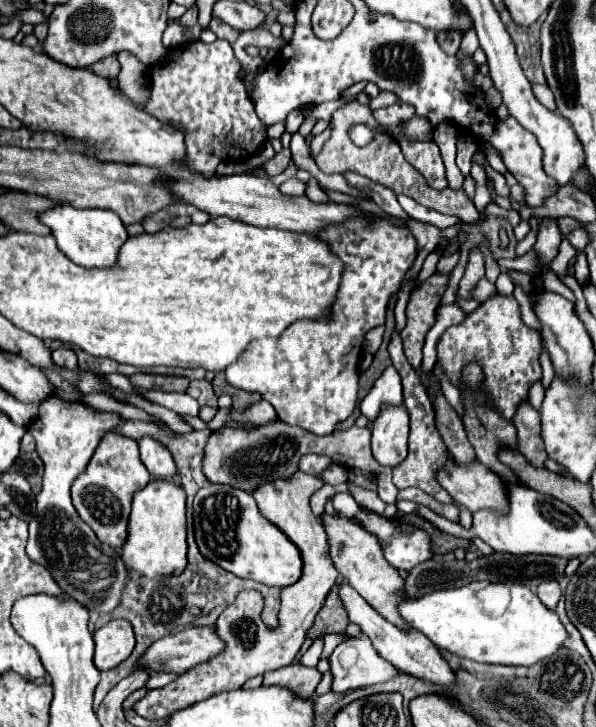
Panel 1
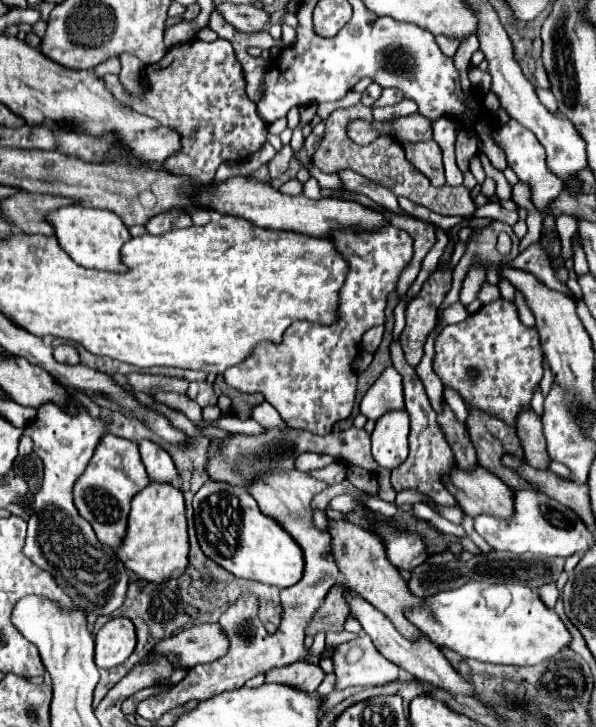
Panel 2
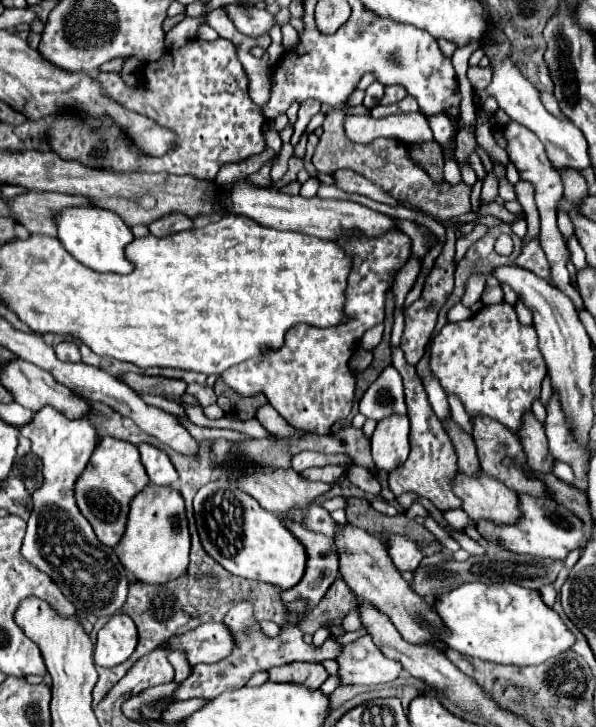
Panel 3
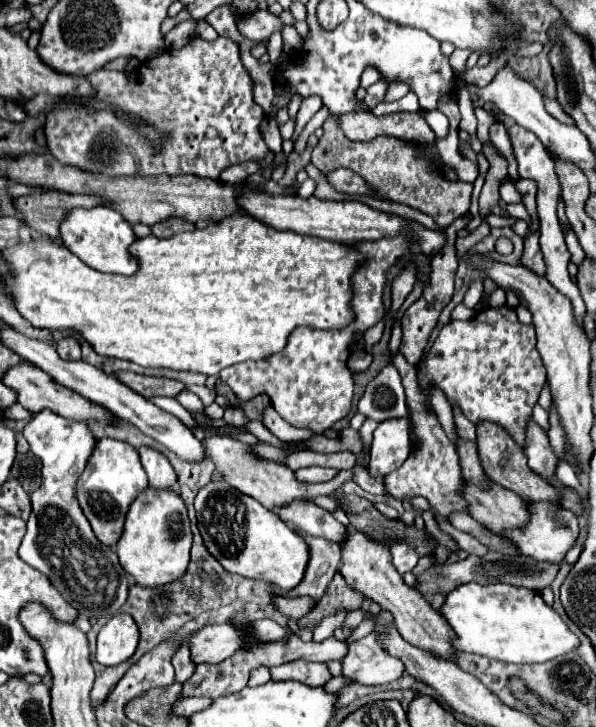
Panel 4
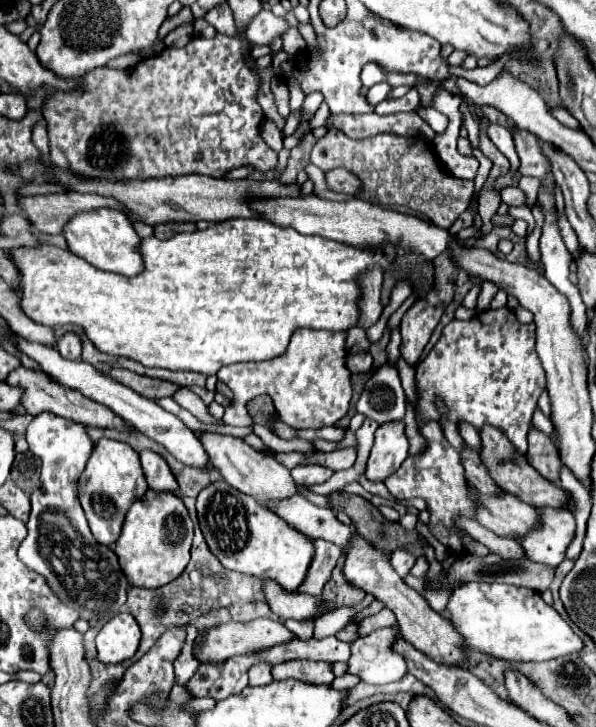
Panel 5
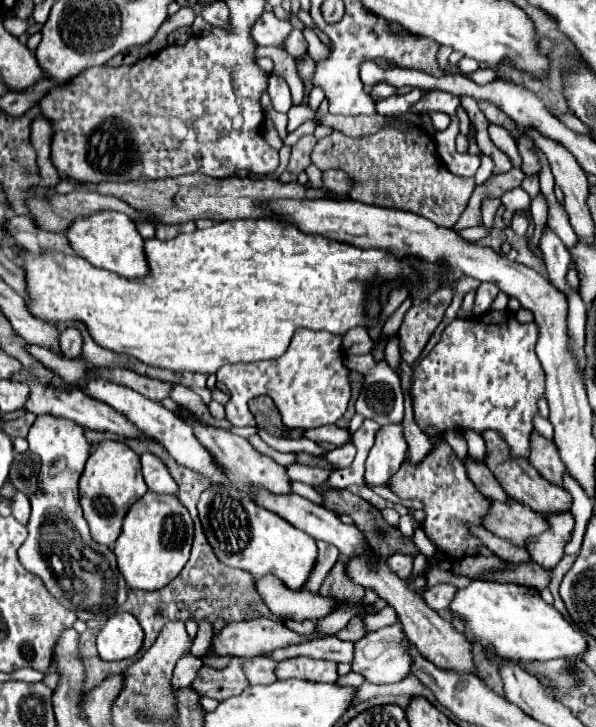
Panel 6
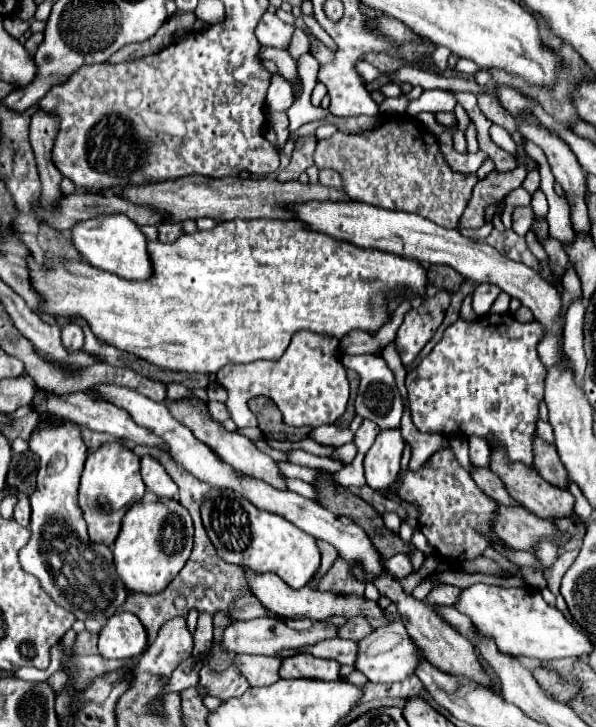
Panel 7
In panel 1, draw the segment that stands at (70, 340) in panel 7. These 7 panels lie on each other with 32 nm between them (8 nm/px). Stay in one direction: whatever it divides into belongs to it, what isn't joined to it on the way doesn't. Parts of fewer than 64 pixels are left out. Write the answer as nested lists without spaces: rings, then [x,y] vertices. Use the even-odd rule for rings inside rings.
[[[62,346],[62,348],[58,348],[58,350],[52,352],[52,362],[54,362],[56,366],[60,366],[60,368],[74,370],[74,368],[76,368],[76,354],[74,354],[70,348]]]

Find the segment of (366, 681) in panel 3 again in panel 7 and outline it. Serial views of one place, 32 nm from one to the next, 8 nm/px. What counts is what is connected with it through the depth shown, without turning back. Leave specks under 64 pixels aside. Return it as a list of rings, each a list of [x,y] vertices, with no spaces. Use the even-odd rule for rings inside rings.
[[[392,622],[388,626],[382,626],[362,638],[358,642],[358,656],[354,668],[360,670],[368,682],[400,682],[414,674],[418,664],[418,648],[408,638],[408,632],[402,622]]]

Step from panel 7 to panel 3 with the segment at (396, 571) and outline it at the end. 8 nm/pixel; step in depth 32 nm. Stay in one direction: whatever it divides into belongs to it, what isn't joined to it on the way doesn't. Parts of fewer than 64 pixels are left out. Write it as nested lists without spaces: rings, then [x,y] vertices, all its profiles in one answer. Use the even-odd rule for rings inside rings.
[[[408,536],[388,538],[388,554],[400,572],[416,570],[420,560],[424,558],[420,552],[420,546],[416,542],[412,542]]]

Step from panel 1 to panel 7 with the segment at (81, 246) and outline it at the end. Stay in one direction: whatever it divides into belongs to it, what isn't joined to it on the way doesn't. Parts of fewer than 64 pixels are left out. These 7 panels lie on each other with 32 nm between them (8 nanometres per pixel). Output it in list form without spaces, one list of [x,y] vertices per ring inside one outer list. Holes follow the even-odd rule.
[[[124,214],[94,216],[78,222],[72,228],[72,244],[92,266],[112,272],[126,280],[148,280],[152,276],[152,264],[146,250],[146,238],[140,228]]]

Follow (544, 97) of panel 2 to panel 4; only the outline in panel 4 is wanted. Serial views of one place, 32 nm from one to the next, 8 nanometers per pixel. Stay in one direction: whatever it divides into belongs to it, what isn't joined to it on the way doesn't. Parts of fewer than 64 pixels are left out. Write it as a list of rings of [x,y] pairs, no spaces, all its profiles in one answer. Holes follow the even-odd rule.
[[[544,98],[544,104],[546,104],[546,110],[548,110],[554,118],[558,118],[560,122],[566,122],[566,124],[574,124],[574,120],[570,120],[570,118],[566,116],[566,112],[560,108],[560,104],[558,104],[556,100],[552,100],[552,98]]]

